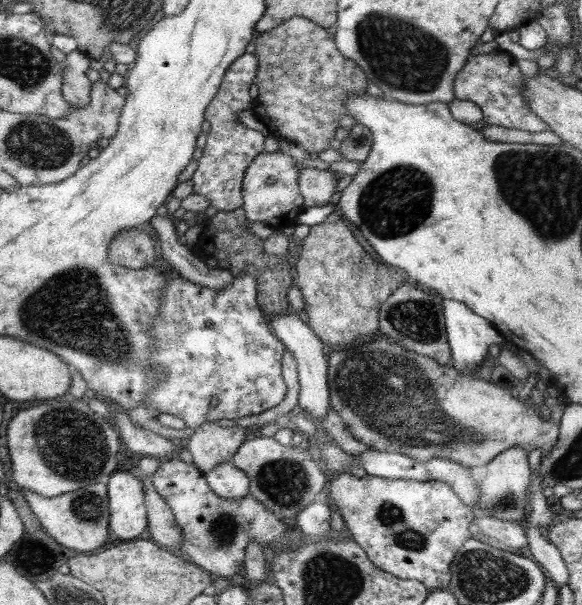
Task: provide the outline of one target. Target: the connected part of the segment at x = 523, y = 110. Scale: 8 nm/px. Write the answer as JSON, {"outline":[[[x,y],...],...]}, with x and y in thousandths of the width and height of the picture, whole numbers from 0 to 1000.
{"outline":[[[861,81],[842,88],[811,91],[797,111],[780,127],[780,160],[808,165],[830,187],[830,203],[876,213],[899,213],[914,220],[938,217],[942,205],[911,182],[907,165],[897,155],[900,124],[893,119],[888,99]]]}

